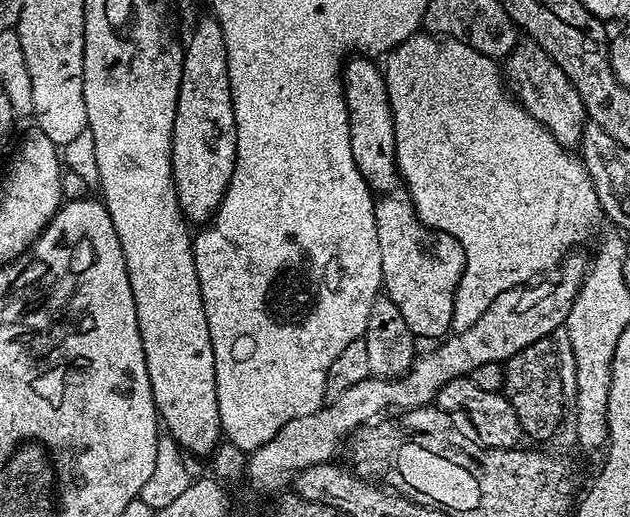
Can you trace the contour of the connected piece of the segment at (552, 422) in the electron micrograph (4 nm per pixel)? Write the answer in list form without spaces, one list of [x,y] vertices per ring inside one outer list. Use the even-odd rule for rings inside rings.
[[[551,337],[537,343],[529,343],[517,355],[505,362],[504,383],[501,390],[507,402],[517,411],[524,434],[535,441],[547,441],[559,429],[563,421],[563,376],[557,363],[557,351]]]

